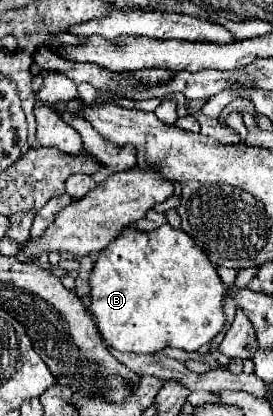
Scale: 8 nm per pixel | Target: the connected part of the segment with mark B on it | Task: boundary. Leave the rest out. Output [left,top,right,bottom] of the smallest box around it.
[89,223,225,353]

